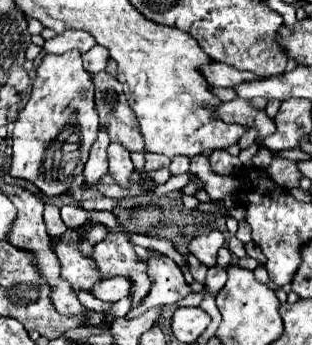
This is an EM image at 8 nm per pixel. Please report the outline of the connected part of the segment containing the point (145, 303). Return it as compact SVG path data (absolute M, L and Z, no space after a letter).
M147 249L147 251L149 251L147 275L151 279L151 289L147 297L141 301L141 305L133 307L125 315L125 319L135 319L151 307L163 307L163 305L177 303L179 299L191 293L191 287L187 285L181 267L173 259L169 259L167 255L155 249Z

